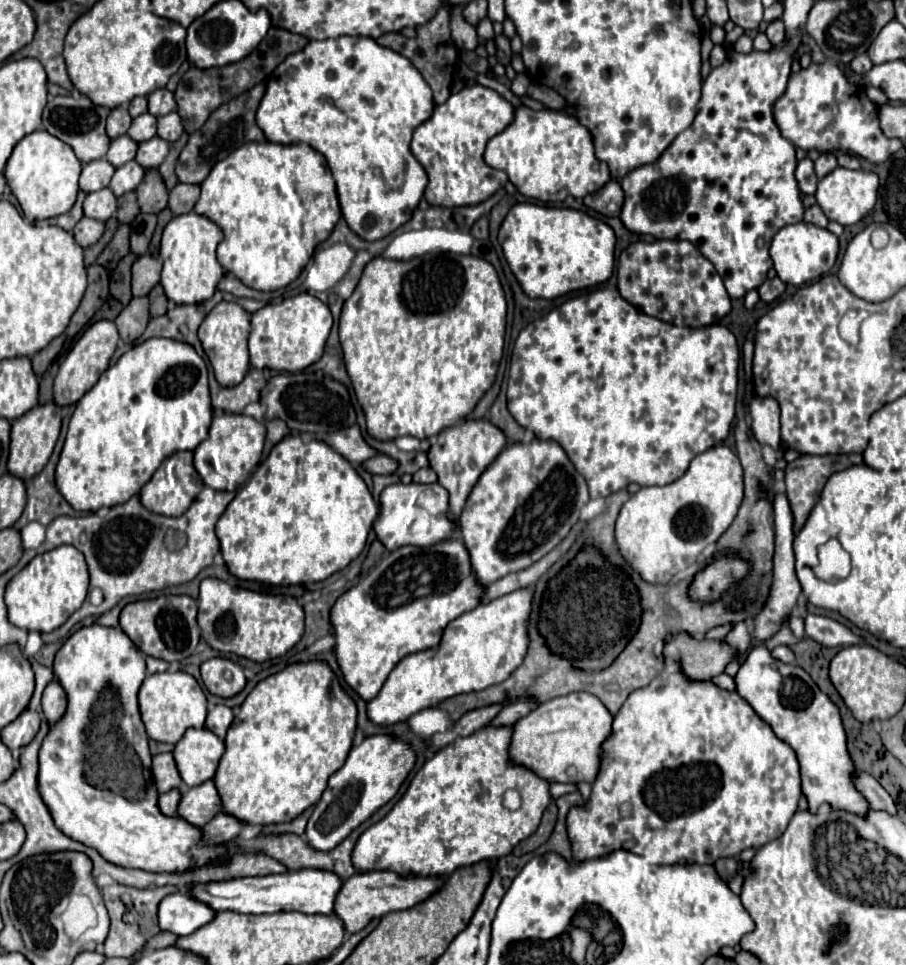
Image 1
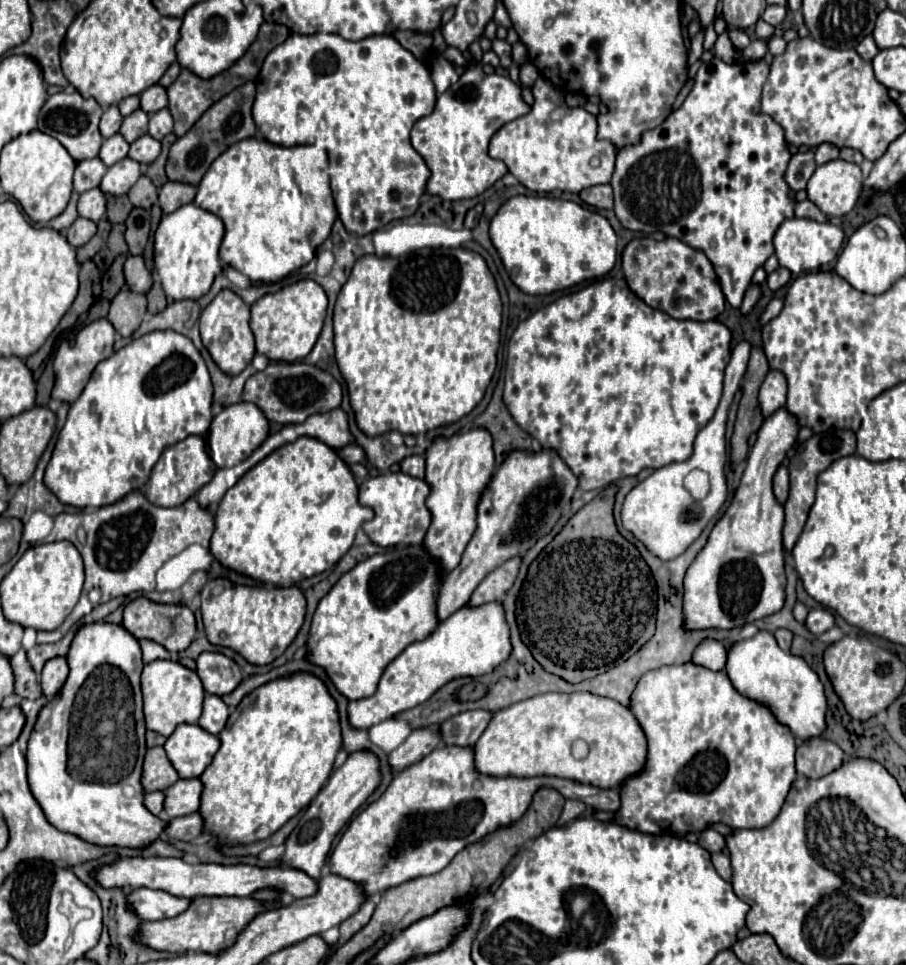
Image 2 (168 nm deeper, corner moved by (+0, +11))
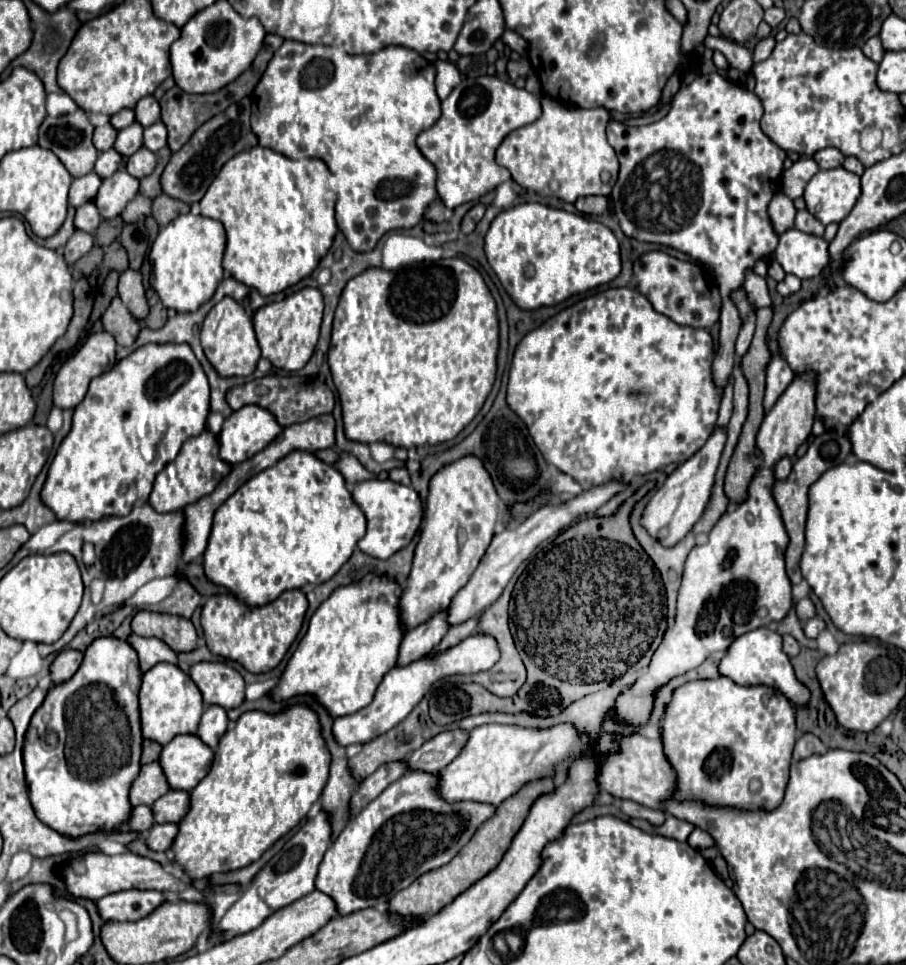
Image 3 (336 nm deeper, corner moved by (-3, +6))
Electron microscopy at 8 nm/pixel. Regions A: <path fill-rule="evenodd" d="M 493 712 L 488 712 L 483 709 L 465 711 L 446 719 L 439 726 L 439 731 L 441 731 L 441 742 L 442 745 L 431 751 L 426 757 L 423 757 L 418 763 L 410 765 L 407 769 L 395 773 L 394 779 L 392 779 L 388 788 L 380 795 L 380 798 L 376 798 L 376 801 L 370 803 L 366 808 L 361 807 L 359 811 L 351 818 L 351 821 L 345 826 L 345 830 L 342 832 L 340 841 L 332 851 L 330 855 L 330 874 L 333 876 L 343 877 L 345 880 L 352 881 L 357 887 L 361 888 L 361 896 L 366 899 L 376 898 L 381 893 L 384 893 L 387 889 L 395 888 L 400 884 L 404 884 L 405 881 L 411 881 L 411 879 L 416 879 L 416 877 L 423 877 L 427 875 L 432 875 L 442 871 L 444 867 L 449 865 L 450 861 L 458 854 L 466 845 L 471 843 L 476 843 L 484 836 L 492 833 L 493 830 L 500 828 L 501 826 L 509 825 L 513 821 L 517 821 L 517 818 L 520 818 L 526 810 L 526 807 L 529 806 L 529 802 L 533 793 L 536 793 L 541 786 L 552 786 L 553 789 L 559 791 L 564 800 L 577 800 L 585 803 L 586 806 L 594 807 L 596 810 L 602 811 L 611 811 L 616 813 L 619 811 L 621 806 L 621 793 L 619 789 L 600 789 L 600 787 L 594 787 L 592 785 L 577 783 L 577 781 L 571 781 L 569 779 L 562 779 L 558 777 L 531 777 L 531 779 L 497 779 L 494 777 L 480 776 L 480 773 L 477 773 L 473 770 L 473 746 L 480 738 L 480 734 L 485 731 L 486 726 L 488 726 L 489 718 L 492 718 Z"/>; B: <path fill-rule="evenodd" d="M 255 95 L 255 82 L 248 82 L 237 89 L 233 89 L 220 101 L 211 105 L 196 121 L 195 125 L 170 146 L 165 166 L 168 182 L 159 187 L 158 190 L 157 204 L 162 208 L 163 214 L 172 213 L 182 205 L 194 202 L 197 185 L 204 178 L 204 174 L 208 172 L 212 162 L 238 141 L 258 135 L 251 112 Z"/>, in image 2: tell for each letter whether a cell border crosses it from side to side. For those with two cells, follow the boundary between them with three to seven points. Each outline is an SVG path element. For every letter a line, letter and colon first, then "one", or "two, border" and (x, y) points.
A: two, border (442, 745), (457, 745), (472, 747)
B: two, border (168, 182), (170, 180), (178, 181), (196, 187)

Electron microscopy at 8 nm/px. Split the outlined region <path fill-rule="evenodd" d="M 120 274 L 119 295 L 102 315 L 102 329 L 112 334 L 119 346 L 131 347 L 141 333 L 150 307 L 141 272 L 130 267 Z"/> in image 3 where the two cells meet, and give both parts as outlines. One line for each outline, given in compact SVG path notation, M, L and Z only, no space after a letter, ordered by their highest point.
M130 267L124 272L120 272L120 274L121 276L118 280L118 298L121 298L129 312L144 326L145 317L149 313L150 307L146 297L146 290L143 288L141 272L133 270Z
M118 297L110 302L110 306L102 315L101 321L102 329L112 334L116 344L125 347L133 346L143 327Z

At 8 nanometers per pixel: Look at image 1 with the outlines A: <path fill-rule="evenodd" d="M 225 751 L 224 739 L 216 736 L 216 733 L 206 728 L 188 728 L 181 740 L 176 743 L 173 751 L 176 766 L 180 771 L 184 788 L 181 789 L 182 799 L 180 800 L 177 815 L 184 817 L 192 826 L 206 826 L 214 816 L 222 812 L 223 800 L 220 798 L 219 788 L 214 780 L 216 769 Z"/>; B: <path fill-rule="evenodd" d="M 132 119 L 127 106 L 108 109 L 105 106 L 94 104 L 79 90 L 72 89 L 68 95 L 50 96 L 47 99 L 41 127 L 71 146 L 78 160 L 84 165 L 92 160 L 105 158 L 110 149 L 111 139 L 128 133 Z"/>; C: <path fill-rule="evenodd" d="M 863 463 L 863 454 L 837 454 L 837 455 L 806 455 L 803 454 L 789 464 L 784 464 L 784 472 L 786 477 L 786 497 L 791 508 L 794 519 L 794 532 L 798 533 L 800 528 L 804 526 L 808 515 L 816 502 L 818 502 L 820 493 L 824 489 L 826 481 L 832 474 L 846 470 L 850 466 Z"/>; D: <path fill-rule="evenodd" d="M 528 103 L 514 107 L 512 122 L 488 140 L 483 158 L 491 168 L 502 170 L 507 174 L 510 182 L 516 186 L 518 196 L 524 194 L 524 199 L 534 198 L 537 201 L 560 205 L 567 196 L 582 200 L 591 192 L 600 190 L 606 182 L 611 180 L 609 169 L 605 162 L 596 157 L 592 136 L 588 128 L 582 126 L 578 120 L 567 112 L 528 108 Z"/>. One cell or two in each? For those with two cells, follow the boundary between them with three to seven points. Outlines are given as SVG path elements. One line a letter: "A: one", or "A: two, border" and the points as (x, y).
A: two, border (213, 779), (206, 779), (197, 785), (184, 787)
B: two, border (110, 109), (105, 123), (105, 131), (110, 139)
C: one
D: one

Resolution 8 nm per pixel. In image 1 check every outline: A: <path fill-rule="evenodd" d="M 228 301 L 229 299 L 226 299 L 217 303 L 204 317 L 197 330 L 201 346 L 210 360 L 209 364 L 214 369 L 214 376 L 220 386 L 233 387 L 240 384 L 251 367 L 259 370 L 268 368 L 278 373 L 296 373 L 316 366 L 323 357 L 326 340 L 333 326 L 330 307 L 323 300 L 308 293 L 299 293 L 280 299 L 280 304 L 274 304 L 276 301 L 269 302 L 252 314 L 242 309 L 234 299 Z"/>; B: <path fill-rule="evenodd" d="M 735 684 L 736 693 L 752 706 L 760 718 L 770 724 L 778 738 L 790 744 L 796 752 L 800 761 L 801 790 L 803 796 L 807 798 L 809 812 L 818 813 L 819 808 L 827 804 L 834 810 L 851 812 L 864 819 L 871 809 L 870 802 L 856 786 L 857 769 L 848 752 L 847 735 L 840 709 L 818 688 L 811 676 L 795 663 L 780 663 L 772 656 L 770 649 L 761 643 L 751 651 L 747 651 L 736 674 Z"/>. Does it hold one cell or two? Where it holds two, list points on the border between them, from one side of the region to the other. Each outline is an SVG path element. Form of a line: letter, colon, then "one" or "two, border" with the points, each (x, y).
A: two, border (251, 314), (247, 340), (250, 367)
B: one

